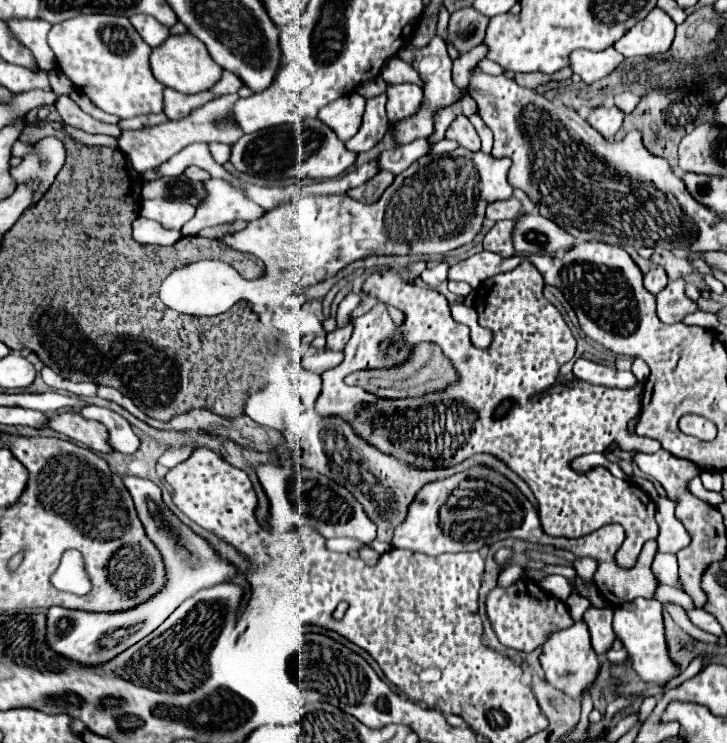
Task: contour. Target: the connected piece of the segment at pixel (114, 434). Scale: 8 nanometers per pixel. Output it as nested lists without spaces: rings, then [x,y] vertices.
[[[83,406],[77,410],[83,418],[87,420],[97,420],[107,428],[107,442],[111,444],[113,450],[123,452],[123,454],[133,454],[139,448],[139,440],[133,432],[133,428],[127,424],[125,418],[115,414],[109,408],[97,408],[97,406]]]

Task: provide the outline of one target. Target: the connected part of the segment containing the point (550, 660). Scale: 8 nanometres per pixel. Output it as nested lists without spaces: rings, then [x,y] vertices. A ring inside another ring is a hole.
[[[575,622],[571,628],[551,634],[551,638],[543,644],[543,652],[539,660],[545,672],[545,680],[553,688],[565,692],[569,698],[575,698],[575,700],[581,700],[583,692],[595,684],[595,678],[599,674],[599,660],[591,648],[589,632],[583,622]]]

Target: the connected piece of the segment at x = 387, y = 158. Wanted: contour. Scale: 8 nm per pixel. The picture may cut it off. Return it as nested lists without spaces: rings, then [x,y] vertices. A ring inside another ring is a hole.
[[[419,138],[419,140],[413,140],[411,144],[403,144],[403,146],[381,152],[377,156],[377,168],[379,168],[379,172],[387,170],[391,174],[399,174],[427,152],[429,152],[427,140]]]

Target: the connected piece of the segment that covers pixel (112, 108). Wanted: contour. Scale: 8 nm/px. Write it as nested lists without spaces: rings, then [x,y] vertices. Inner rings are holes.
[[[83,14],[59,22],[49,32],[49,46],[57,56],[57,68],[107,114],[133,118],[163,112],[165,86],[151,74],[151,46],[145,44],[125,16]]]

